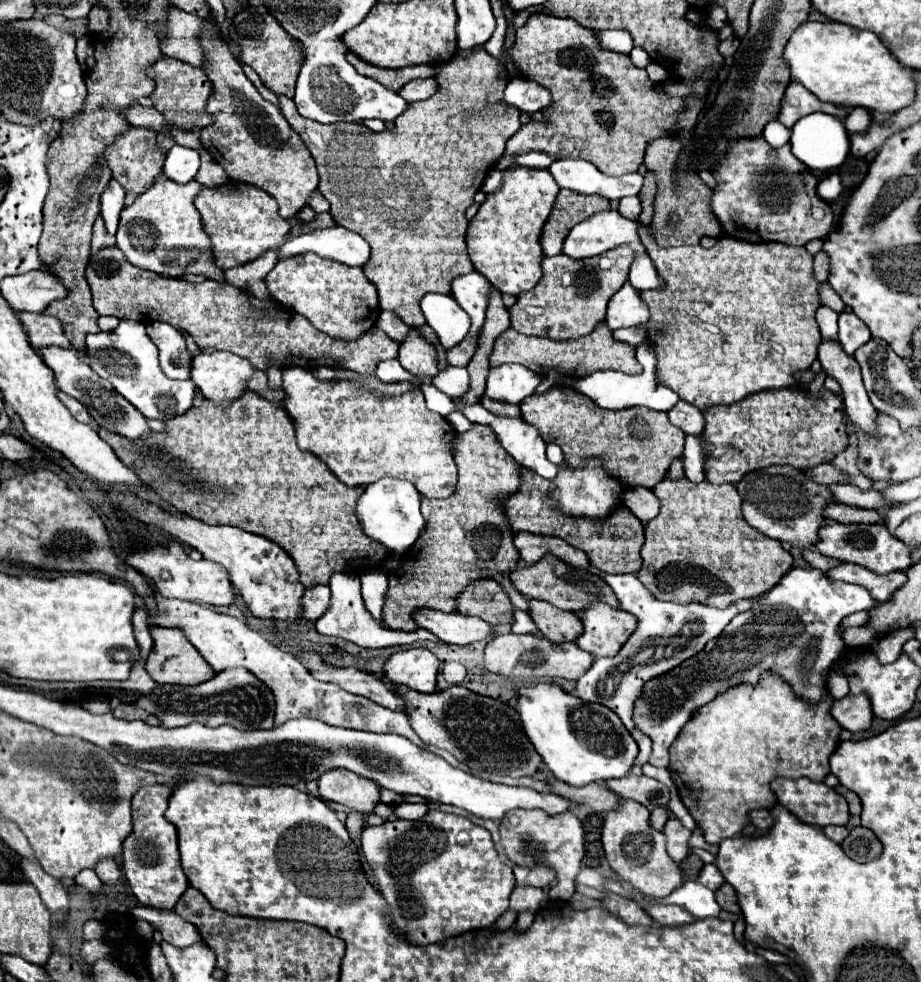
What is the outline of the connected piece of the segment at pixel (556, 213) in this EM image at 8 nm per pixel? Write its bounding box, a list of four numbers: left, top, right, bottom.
[541,190,609,256]

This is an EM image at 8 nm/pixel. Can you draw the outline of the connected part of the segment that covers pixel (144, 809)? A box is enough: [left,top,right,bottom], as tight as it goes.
[121,784,189,910]

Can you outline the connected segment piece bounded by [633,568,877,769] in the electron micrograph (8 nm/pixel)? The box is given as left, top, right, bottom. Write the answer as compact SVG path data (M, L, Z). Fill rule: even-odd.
M791 568L777 586L773 586L769 592L765 592L763 596L757 598L757 602L751 606L751 610L747 610L745 614L737 614L721 632L719 638L711 640L697 656L685 660L685 664L677 666L673 672L667 672L665 676L659 676L657 680L649 680L643 686L643 696L637 700L635 704L635 724L637 728L641 728L651 740L653 740L653 752L649 758L649 764L653 764L659 768L669 768L669 746L673 744L673 740L679 736L681 728L685 726L685 722L693 716L693 712L705 704L709 704L717 694L725 692L727 688L739 684L739 682L757 682L761 672L771 670L775 674L779 674L783 680L787 680L795 694L801 696L807 702L819 702L823 698L823 687L827 679L827 672L834 664L845 654L845 642L841 640L841 636L837 634L837 628L841 624L841 620L853 612L859 610L871 610L873 606L877 606L877 600L869 594L867 588L859 586L859 584L845 584L845 582L835 582L829 580L825 576L825 572L817 570L817 568ZM815 644L819 644L815 663L809 675L801 674L801 666L805 660L805 654L809 652L809 648Z

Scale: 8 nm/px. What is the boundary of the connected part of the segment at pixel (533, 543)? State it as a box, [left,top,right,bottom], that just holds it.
[513,532,589,568]

